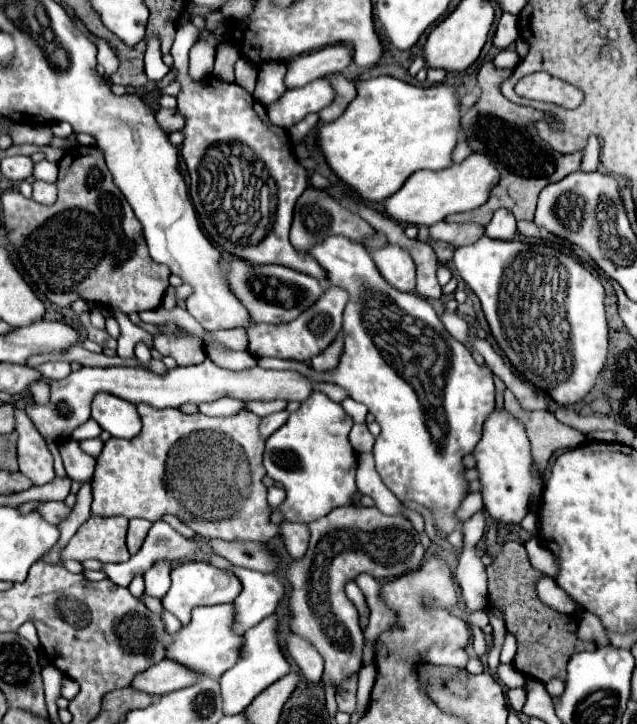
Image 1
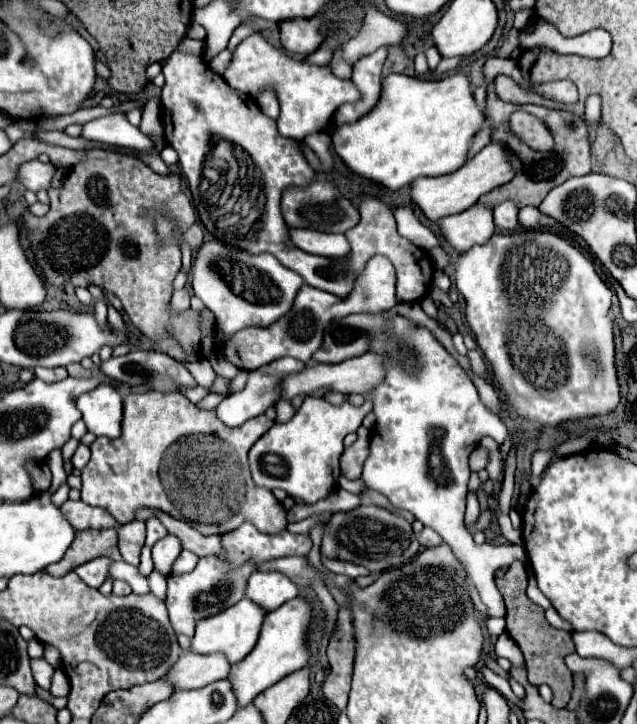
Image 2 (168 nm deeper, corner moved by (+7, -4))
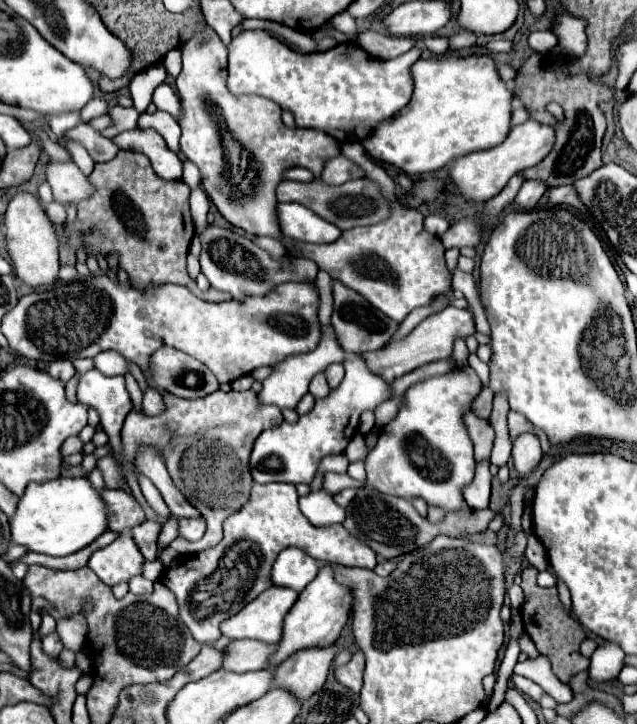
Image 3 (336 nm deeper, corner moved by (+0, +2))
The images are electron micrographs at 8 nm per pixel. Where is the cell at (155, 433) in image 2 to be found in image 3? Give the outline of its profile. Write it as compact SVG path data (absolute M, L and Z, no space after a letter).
M213 392L205 398L179 398L173 394L163 394L165 410L157 416L149 416L139 408L133 408L123 424L123 454L113 452L109 446L109 456L115 458L121 466L121 478L127 480L125 470L137 474L135 458L139 448L151 446L155 448L173 478L173 484L187 498L191 506L195 506L201 516L207 520L207 530L201 540L185 542L181 538L179 554L193 554L205 548L211 548L221 542L221 524L227 516L239 510L251 494L253 476L249 470L249 456L253 450L253 442L263 430L275 428L283 422L281 410L277 406L261 406L257 402L257 394L247 392Z

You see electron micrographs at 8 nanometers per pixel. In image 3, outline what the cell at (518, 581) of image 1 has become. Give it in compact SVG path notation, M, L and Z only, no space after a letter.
M533 566L525 568L521 572L521 588L523 588L523 594L525 594L525 602L523 606L519 608L521 612L521 620L523 620L523 628L527 632L527 636L535 642L537 650L549 658L551 662L551 668L553 668L553 674L563 682L563 684L569 684L569 680L581 672L581 670L587 670L589 666L589 658L583 658L579 654L577 658L577 652L579 652L579 644L587 638L583 626L571 618L571 614L567 614L557 598L557 588L539 588L537 582L537 570Z

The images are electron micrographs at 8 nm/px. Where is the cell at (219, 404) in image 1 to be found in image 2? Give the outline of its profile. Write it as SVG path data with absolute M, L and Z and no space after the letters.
M280 358L280 360L274 360L270 364L266 364L264 368L258 368L258 370L252 370L248 372L250 376L250 384L246 384L246 388L234 396L228 396L218 408L218 418L222 418L222 422L226 422L226 426L242 426L246 420L254 418L254 416L260 416L264 414L270 406L274 406L278 400L280 400L280 386L282 386L282 380L288 376L288 374L294 374L294 372L300 372L304 370L304 362L296 360L296 358Z

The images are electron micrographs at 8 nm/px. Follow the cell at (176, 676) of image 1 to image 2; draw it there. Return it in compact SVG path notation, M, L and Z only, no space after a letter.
M186 652L180 656L178 664L166 674L176 688L204 688L216 680L224 680L230 674L232 664L224 654L196 654Z

